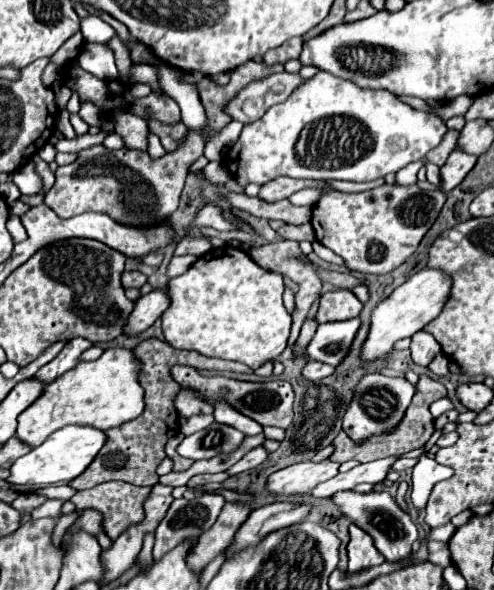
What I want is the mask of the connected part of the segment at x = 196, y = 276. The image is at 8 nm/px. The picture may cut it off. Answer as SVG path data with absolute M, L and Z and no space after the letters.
M222 246L200 256L188 272L168 282L170 306L162 314L162 330L166 342L174 348L196 350L204 356L236 360L252 370L262 366L268 360L274 360L288 344L292 316L286 312L284 302L284 278L276 272L260 268L244 250L234 246Z

